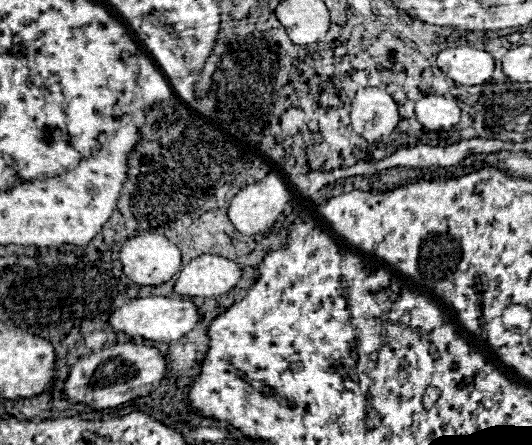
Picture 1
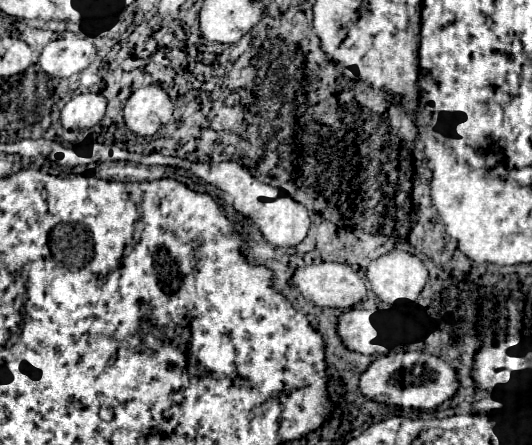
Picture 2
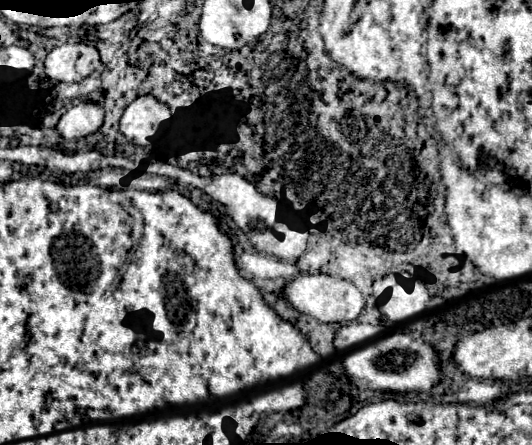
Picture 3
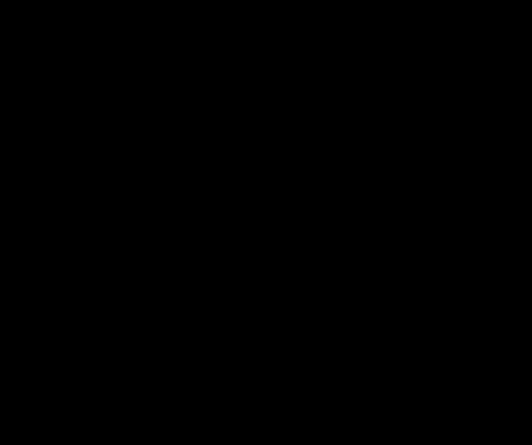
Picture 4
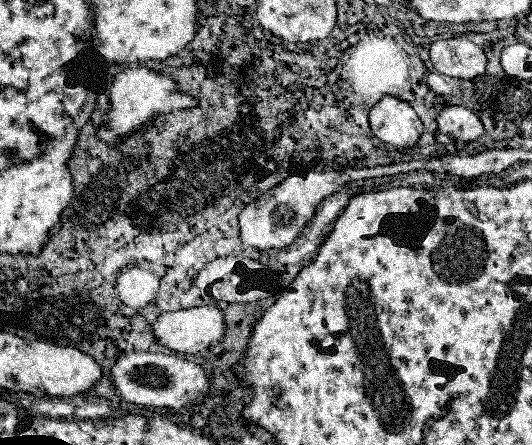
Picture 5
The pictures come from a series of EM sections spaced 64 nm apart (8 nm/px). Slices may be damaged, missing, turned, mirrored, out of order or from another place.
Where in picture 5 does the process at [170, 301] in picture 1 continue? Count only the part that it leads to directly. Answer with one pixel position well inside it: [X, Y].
[188, 331]

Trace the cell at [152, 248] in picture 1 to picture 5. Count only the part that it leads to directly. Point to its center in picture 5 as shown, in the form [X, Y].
[137, 287]

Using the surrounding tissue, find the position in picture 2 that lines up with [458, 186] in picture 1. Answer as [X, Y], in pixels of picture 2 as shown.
[57, 181]

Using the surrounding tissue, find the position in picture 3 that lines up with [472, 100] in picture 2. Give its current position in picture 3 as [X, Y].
[475, 108]

